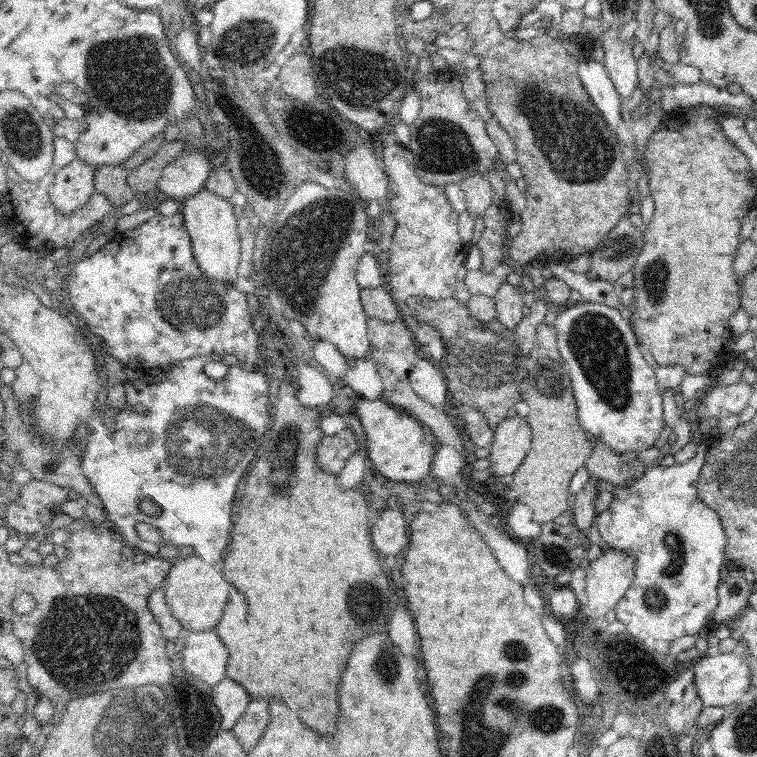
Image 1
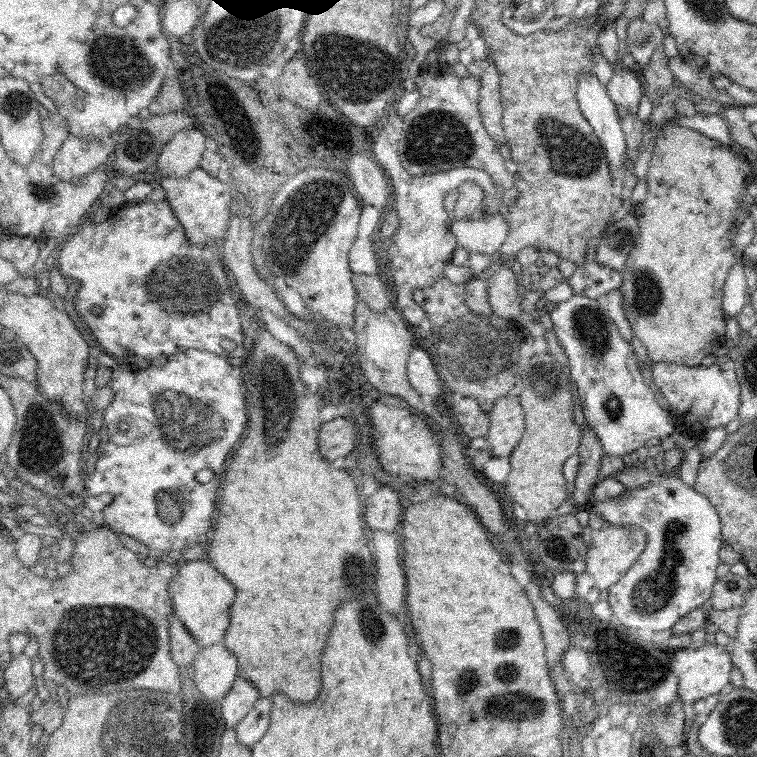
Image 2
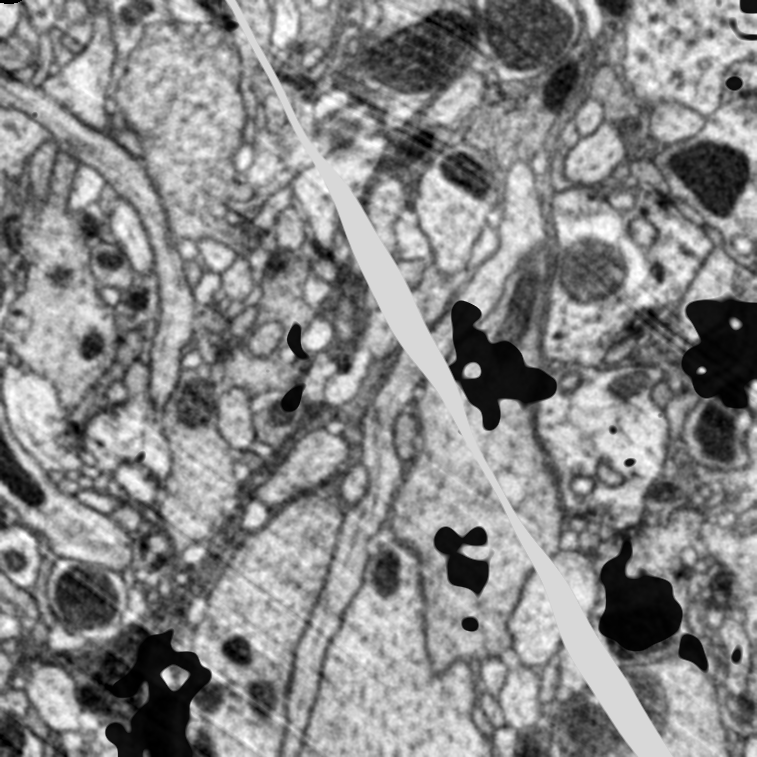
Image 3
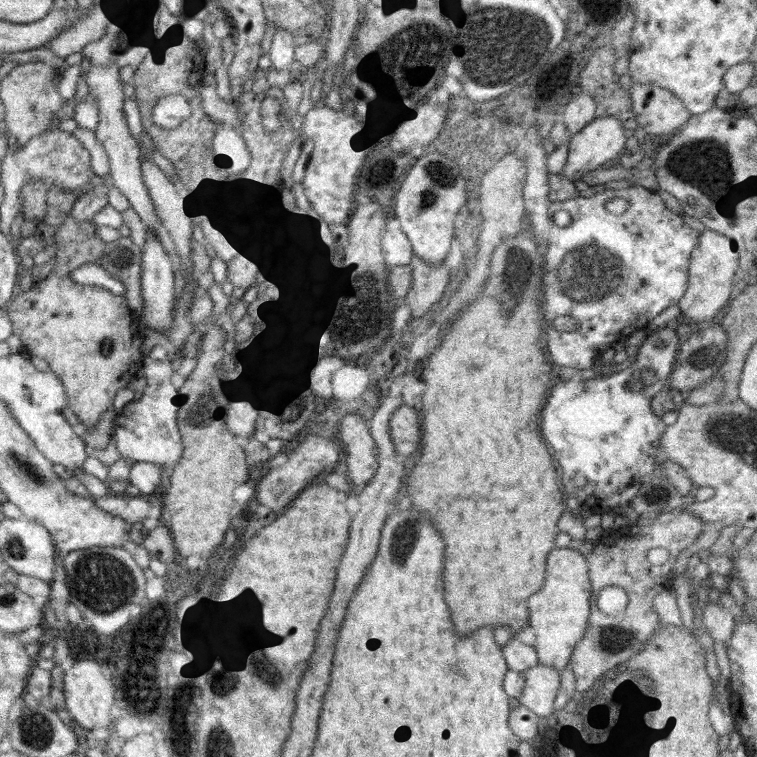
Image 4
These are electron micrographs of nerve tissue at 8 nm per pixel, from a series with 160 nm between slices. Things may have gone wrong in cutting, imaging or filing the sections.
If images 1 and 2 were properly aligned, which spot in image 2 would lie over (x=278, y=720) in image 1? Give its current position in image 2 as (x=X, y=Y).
(x=286, y=730)

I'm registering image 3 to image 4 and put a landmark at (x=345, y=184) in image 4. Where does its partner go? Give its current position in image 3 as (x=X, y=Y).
(x=354, y=179)

